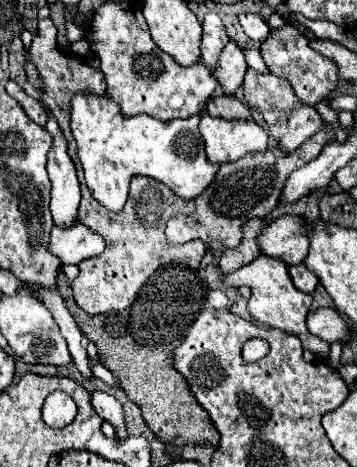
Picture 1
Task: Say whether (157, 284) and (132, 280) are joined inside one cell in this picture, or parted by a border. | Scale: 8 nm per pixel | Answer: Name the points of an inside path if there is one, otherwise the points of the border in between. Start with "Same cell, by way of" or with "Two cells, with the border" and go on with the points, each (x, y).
Two cells, with the border (89, 314), (101, 315), (110, 311), (125, 310), (137, 299), (141, 288), (154, 273)

